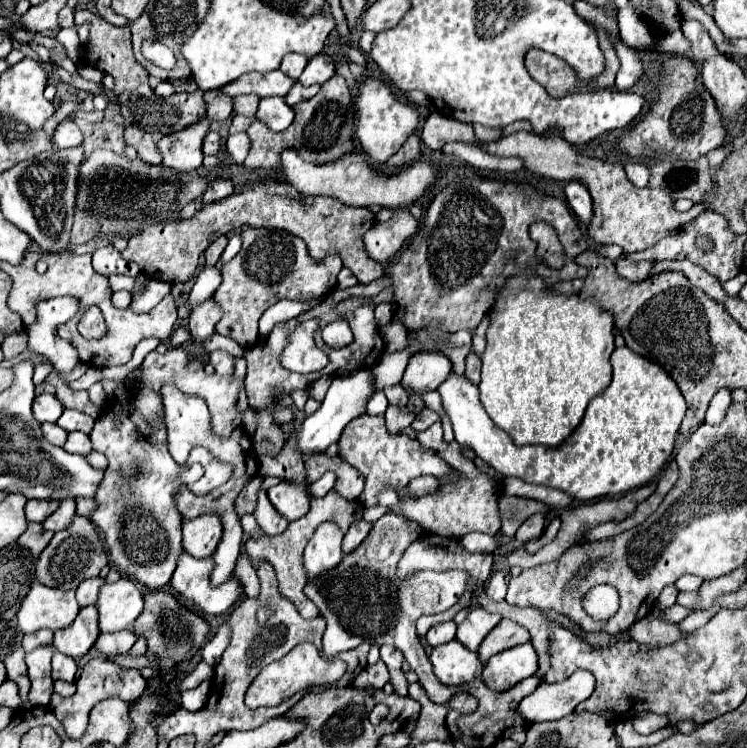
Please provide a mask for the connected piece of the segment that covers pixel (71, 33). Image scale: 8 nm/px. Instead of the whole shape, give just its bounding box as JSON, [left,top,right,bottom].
[56,28,81,64]

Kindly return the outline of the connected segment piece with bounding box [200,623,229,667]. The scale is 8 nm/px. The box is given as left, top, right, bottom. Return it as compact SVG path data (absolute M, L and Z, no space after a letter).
M223 623L217 633L213 635L213 639L209 639L203 649L200 650L202 660L205 661L211 667L218 664L221 659L221 655L227 648L227 641L229 641L229 625Z

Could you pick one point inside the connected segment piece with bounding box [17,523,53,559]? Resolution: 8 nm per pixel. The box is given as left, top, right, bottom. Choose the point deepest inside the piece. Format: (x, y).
(35, 539)

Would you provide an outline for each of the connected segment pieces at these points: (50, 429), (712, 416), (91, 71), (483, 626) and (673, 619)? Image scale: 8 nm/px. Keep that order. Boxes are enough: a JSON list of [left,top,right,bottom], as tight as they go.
[[41,423,67,447],[705,388,731,425],[79,65,103,83],[455,607,501,651],[661,605,691,623]]

